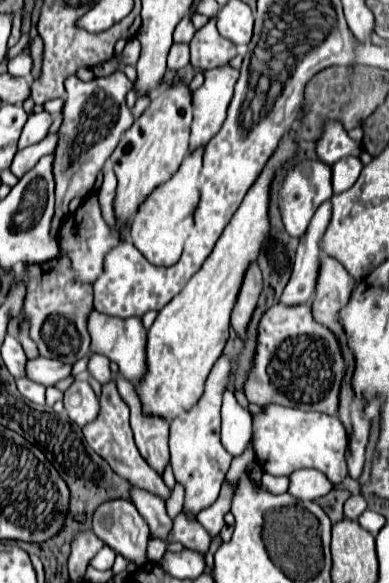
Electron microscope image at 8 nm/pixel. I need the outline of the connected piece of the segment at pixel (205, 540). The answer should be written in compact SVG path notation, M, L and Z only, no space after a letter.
M179 513L173 519L173 531L169 533L169 543L181 541L187 549L199 551L201 555L208 552L211 545L211 537L197 521L185 519L183 513Z

